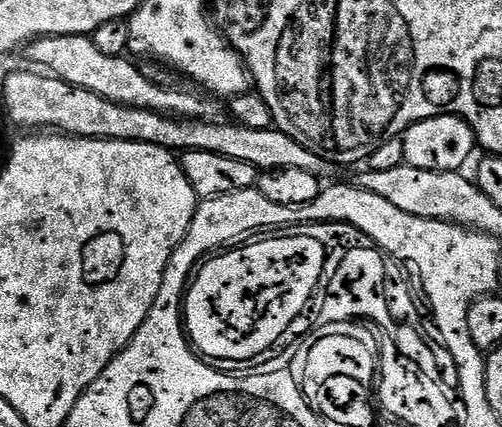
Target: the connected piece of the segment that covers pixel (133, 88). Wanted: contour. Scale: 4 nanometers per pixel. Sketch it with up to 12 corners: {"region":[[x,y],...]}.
{"region":[[89,36],[39,37],[35,66],[117,105],[218,119],[209,96],[152,84]]}

